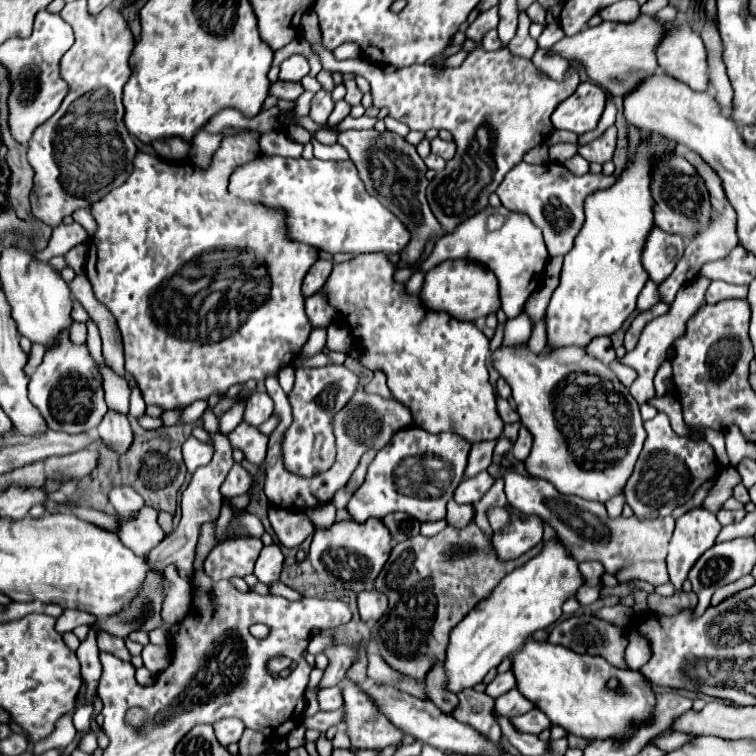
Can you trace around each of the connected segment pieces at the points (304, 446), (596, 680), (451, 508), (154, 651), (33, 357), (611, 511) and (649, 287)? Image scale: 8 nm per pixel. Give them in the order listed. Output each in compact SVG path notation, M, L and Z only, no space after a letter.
M322 366L322 368L300 368L296 370L296 382L288 394L292 406L292 426L284 436L284 464L288 470L300 476L316 476L326 472L334 464L336 448L330 430L332 416L352 398L358 388L358 378L344 366Z
M528 640L512 658L518 690L538 706L552 724L586 740L628 740L634 730L654 720L656 694L640 674L608 664L600 656L576 654L564 646Z
M456 500L448 502L448 514L446 514L446 522L452 524L454 528L462 528L466 526L470 520L474 518L474 506L472 504L458 504Z
M146 644L140 656L142 656L142 660L144 660L144 666L146 666L152 674L162 672L162 670L170 664L170 660L168 660L168 648L166 648L166 646Z
M32 344L30 352L28 352L28 362L26 362L26 366L24 366L26 376L30 376L30 374L32 374L32 372L34 372L34 370L40 366L44 352L46 352L46 348L42 348L40 344Z
M620 494L620 496L614 496L612 500L608 500L608 504L606 504L608 516L610 516L610 518L616 518L616 516L620 516L620 512L622 512L622 506L624 506L624 494Z
M652 280L646 282L644 290L638 296L638 310L648 310L648 306L652 306L656 300L656 284Z

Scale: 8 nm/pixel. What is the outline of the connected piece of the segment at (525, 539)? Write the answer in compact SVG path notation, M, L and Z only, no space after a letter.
M510 516L510 526L504 528L504 532L496 532L492 540L498 558L504 562L520 558L540 542L542 520L538 516L528 516L526 520Z

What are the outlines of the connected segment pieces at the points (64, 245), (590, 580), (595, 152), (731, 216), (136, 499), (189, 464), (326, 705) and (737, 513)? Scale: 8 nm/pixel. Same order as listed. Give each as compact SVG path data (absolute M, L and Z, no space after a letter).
M72 222L72 224L60 224L54 228L54 234L48 242L48 248L38 252L36 258L38 260L50 260L54 256L62 256L66 254L70 248L74 248L76 244L84 242L86 240L86 230L78 224L78 222Z
M596 560L580 562L580 572L586 578L586 584L598 584L600 582L600 576L604 572L604 566L600 566Z
M608 128L600 138L584 144L584 146L578 146L578 154L584 156L588 162L608 162L612 160L612 154L614 154L614 148L616 148L616 128Z
M726 204L724 212L722 212L722 214L720 214L706 230L702 230L700 234L696 234L696 236L688 242L686 252L684 252L682 260L676 264L674 272L672 272L662 284L658 284L658 296L660 296L660 302L672 304L674 298L676 298L676 292L678 292L688 280L694 280L694 278L698 276L698 270L702 268L702 264L724 258L736 244L738 244L738 236L736 236L736 212L732 210L730 204Z
M118 484L110 490L110 502L116 508L116 512L124 518L130 518L136 510L144 506L142 496L132 486L124 486L124 484Z
M190 436L186 442L184 442L184 462L186 462L186 468L190 474L196 472L196 468L208 464L212 460L212 454L214 454L214 446L212 442L200 442L198 438Z
M340 686L322 688L322 690L318 692L318 704L320 704L320 710L338 710L338 708L342 708Z
M720 510L718 512L718 522L722 526L728 526L732 522L740 522L746 516L746 510Z

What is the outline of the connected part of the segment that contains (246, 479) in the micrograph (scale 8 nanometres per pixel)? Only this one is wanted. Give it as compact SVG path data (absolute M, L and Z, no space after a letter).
M234 464L230 474L226 476L220 492L222 492L222 496L232 498L232 496L238 496L238 494L246 494L252 488L252 484L254 484L252 474L244 466Z

